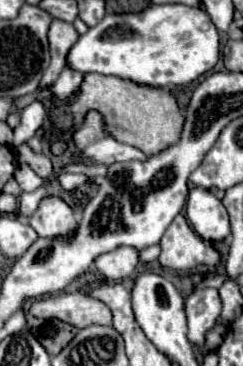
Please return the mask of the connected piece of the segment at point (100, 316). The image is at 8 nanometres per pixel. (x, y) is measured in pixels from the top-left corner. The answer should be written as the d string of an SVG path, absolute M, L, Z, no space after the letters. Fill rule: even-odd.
M61 291L51 297L35 299L27 311L27 315L39 319L61 319L65 323L83 329L87 325L111 325L111 309L83 291Z

